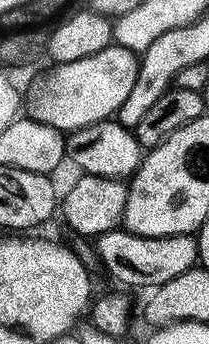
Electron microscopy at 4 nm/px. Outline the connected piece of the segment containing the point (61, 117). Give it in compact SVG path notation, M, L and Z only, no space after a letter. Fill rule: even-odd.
M111 43L96 55L88 55L84 59L75 61L63 61L55 64L54 69L47 71L43 77L38 77L30 85L30 90L24 93L24 113L40 123L48 123L48 127L61 129L63 134L69 134L75 129L86 128L92 124L109 122L118 112L118 108L128 99L128 94L132 92L132 83L136 83L138 74L139 58L131 49L124 48L123 45Z

